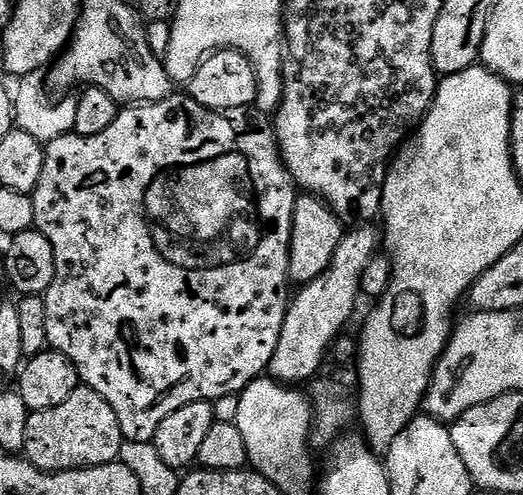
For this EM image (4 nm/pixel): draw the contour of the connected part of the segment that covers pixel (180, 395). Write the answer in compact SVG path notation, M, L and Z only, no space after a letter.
M189 95L176 96L121 108L114 123L110 123L102 135L80 137L71 132L47 142L38 187L30 195L34 203L35 228L46 235L50 247L54 247L54 279L42 295L46 303L48 344L74 363L83 384L98 391L98 395L114 407L124 440L138 443L152 442L162 419L174 415L178 407L238 395L250 382L257 380L267 370L270 359L274 359L278 335L282 335L282 323L290 304L290 235L298 186L280 157L275 128L271 124L255 125L252 121L232 122L231 116L206 108Z

